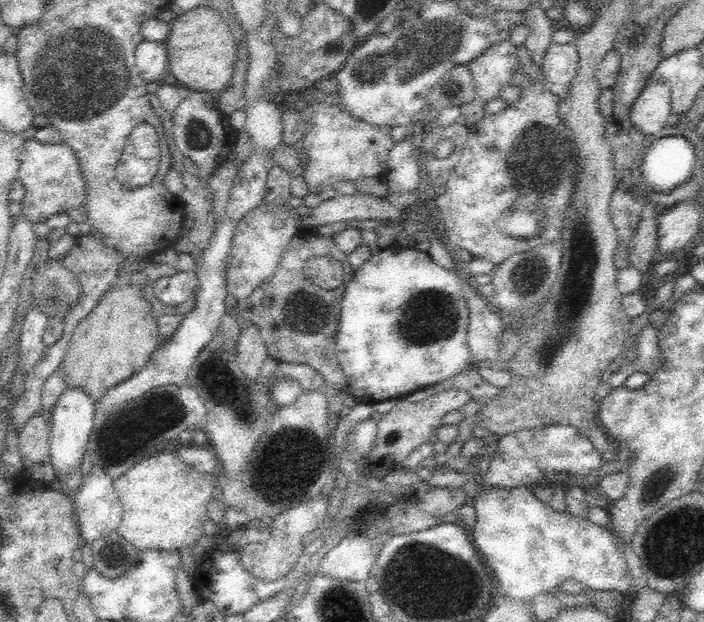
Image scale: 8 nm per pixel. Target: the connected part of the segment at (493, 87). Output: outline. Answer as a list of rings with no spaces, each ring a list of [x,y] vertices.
[[[509,39],[493,44],[466,66],[470,69],[476,87],[474,100],[461,106],[466,126],[470,127],[486,115],[484,106],[498,98],[504,86],[510,85],[514,72],[520,72],[521,64],[516,46]]]

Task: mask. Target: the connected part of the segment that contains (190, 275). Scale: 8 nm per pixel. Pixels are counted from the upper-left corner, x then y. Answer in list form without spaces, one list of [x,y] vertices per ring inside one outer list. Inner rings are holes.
[[[178,271],[172,276],[156,280],[152,287],[154,295],[162,304],[177,307],[195,296],[197,276],[195,271]]]

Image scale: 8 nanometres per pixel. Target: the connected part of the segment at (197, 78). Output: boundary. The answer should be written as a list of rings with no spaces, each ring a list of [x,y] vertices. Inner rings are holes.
[[[203,2],[198,7],[186,10],[175,16],[170,27],[170,34],[165,41],[169,56],[168,78],[170,80],[178,78],[180,82],[176,82],[176,84],[184,85],[191,91],[202,91],[206,94],[212,92],[212,95],[216,95],[224,90],[230,84],[233,77],[232,68],[235,67],[235,62],[237,61],[236,52],[238,52],[238,44],[236,44],[236,36],[232,36],[232,30],[234,29],[232,29],[223,15],[212,10]]]

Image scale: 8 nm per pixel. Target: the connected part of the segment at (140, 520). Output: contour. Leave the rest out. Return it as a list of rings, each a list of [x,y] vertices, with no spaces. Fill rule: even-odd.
[[[160,454],[160,456],[150,456],[142,462],[136,462],[126,474],[122,474],[118,480],[114,480],[116,492],[120,494],[120,502],[124,504],[124,518],[121,518],[121,525],[117,533],[126,538],[132,546],[138,550],[166,550],[180,551],[192,548],[199,542],[204,533],[204,522],[209,519],[207,515],[208,503],[216,491],[218,476],[225,470],[218,464],[214,472],[202,474],[186,461],[183,461],[176,454]]]

